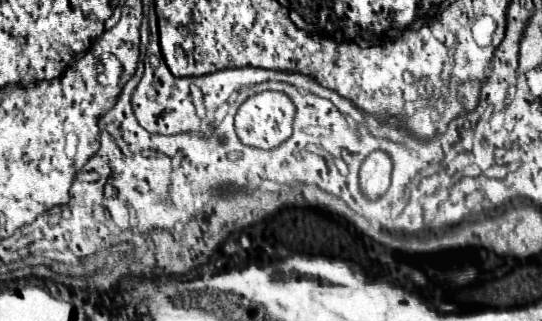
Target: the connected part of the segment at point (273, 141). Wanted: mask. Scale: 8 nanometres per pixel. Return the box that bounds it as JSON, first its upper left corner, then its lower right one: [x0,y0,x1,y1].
[236,92,294,150]

